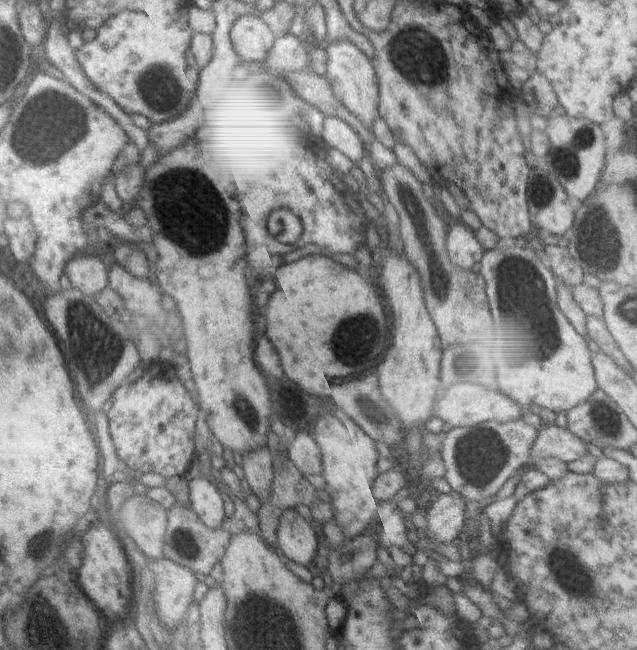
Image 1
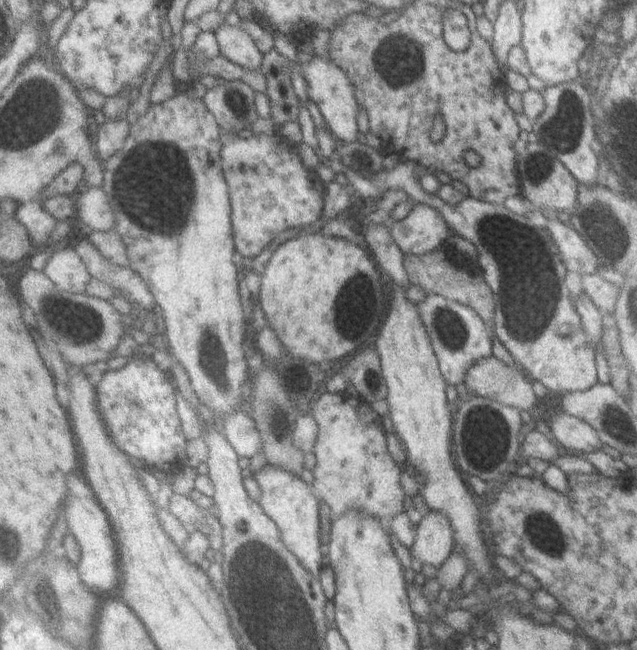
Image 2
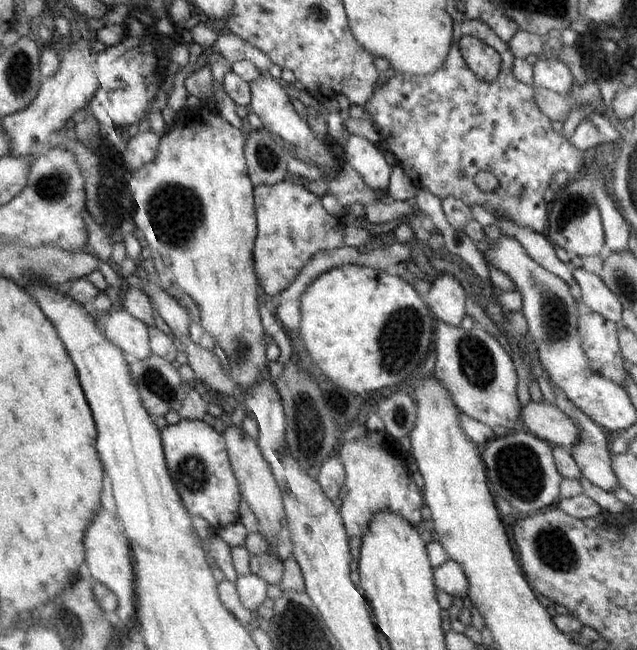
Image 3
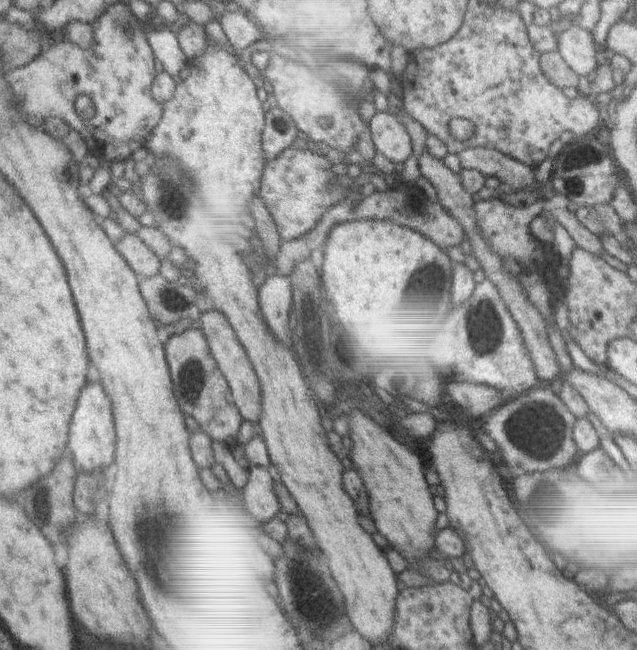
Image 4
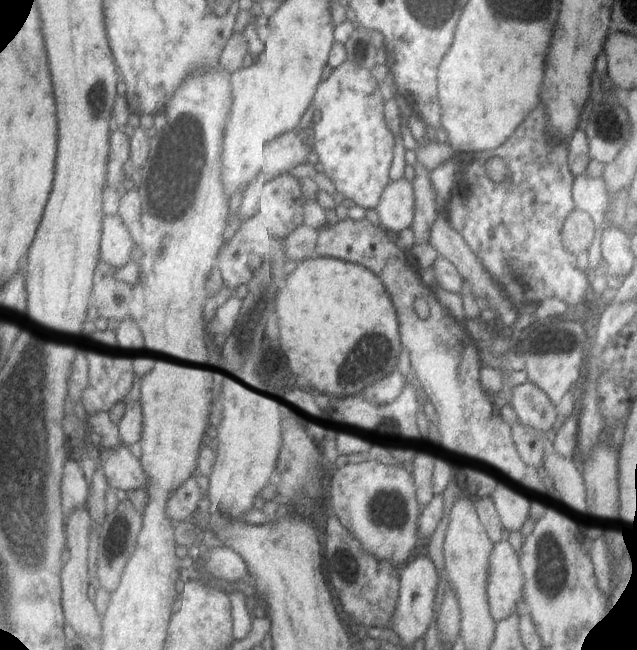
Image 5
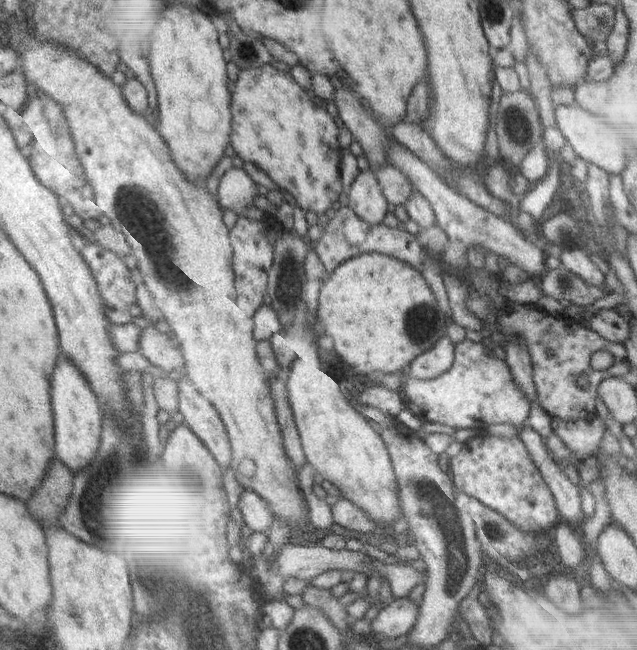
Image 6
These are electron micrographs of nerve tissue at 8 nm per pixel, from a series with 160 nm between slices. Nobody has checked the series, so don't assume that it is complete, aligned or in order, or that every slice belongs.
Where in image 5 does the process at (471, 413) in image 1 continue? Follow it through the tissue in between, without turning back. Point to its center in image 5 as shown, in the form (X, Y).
(468, 551)

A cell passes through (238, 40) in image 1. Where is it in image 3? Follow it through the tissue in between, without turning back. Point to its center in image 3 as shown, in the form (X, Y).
(270, 103)

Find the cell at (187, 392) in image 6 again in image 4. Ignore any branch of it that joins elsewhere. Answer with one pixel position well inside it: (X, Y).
(242, 377)

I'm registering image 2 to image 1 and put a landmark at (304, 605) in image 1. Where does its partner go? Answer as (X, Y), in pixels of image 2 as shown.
(303, 575)

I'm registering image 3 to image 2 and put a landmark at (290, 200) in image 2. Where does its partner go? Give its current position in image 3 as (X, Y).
(320, 240)

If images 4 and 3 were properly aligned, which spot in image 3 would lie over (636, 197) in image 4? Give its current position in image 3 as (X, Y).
(632, 250)

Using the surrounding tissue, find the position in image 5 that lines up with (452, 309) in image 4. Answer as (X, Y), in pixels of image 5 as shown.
(374, 390)

